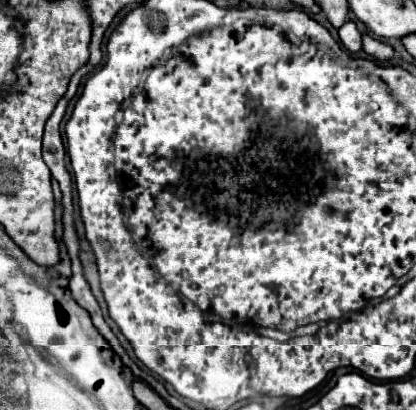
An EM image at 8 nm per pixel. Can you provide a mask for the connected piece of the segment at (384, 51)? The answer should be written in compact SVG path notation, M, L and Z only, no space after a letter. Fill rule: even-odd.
M363 34L363 50L365 50L371 58L375 58L375 60L379 60L379 62L387 62L387 60L391 60L391 58L395 56L395 52L393 52L393 48L391 48L389 44L383 44L383 42L375 40L375 38L369 36L369 34Z

